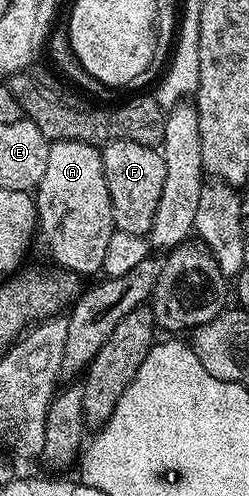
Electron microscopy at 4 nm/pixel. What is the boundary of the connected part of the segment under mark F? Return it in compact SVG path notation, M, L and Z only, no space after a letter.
M108 141L101 152L116 229L129 231L129 235L147 237L153 227L153 215L157 215L157 203L161 203L161 187L165 187L165 159L162 152L132 141Z

